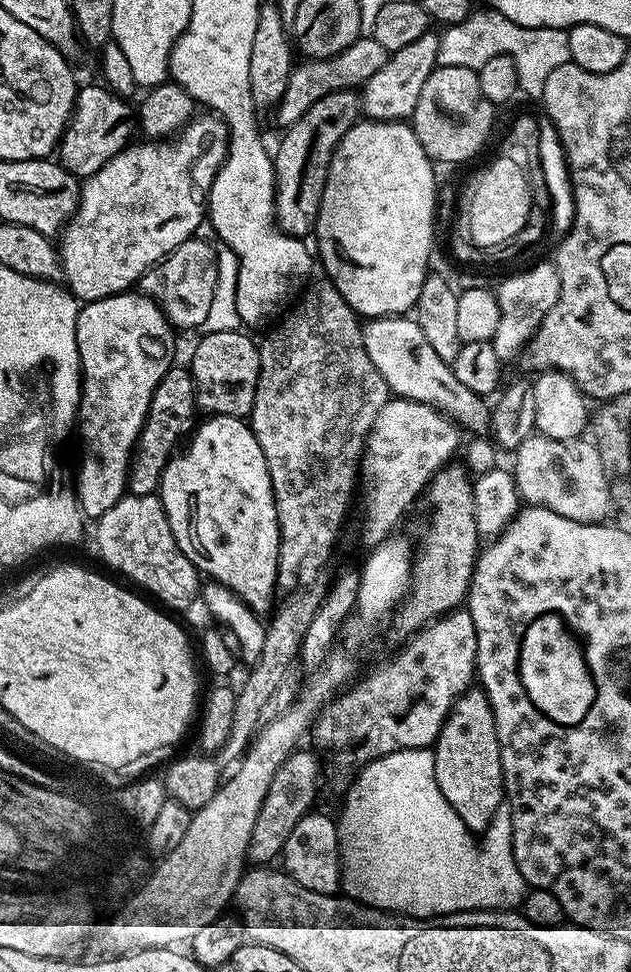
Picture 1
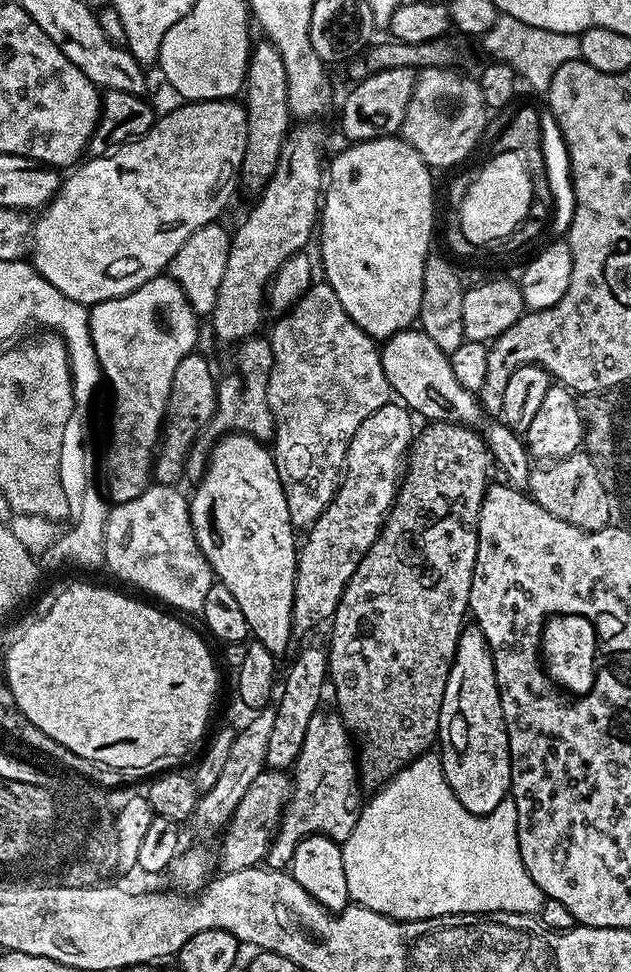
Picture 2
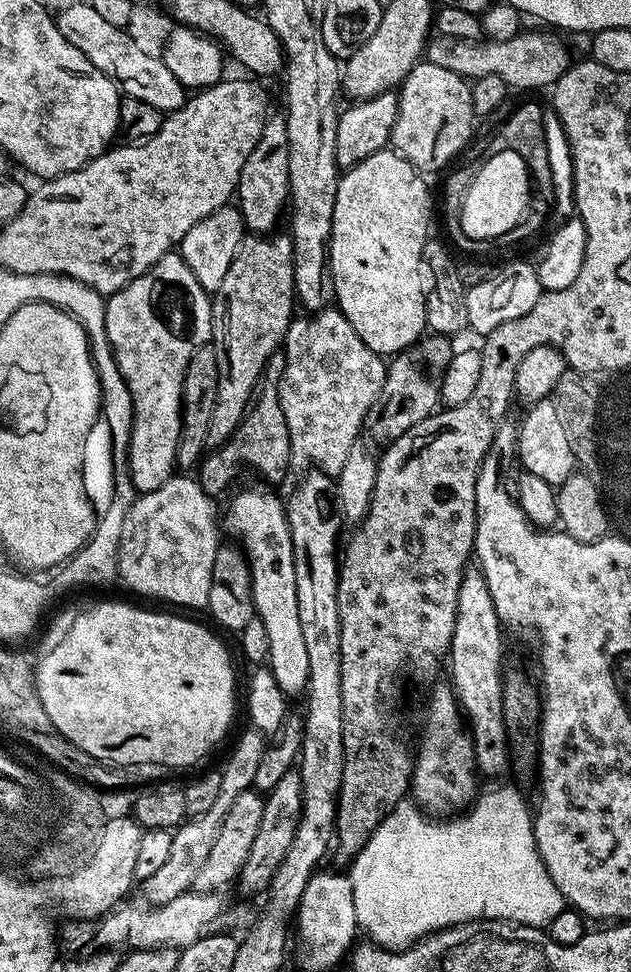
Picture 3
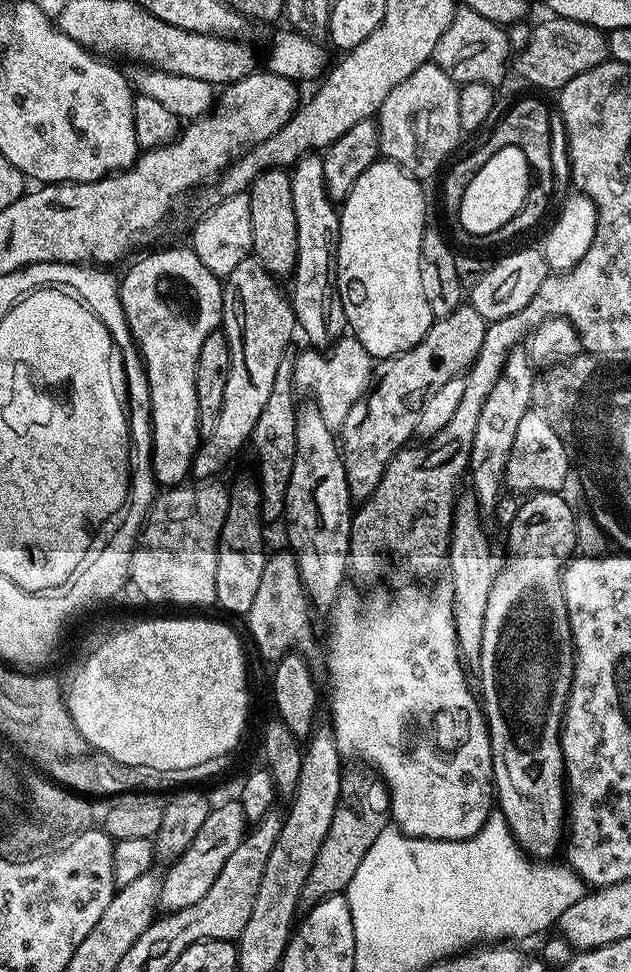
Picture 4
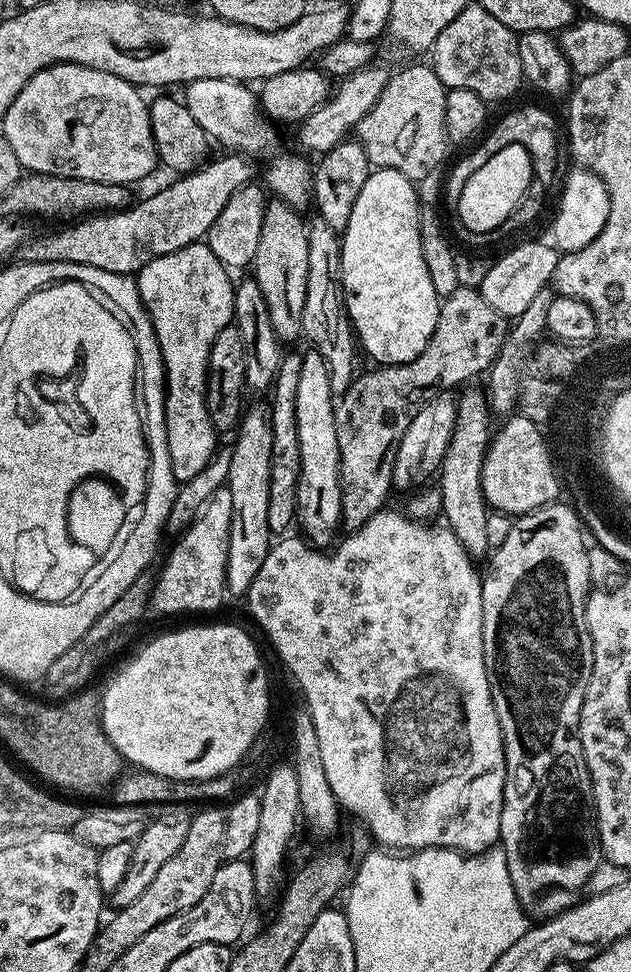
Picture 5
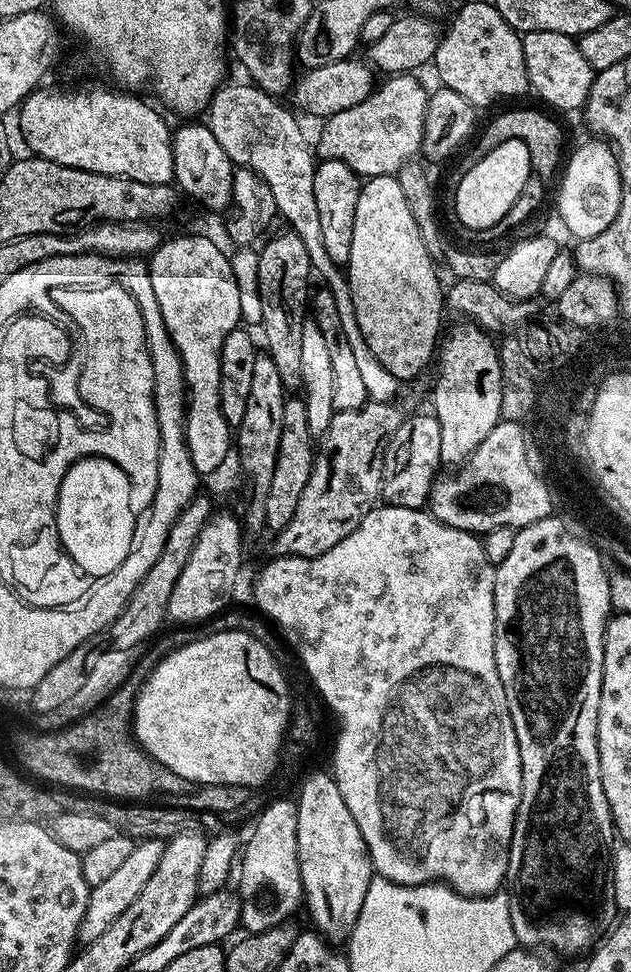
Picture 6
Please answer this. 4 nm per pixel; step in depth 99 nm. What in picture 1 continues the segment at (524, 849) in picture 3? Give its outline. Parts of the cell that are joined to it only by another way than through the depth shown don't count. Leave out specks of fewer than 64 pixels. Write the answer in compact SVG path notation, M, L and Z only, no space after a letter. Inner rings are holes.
M415 748L414 750L398 750L394 754L386 754L377 760L370 760L355 773L351 781L352 789L344 800L344 809L338 815L338 831L340 834L340 859L342 861L342 888L351 899L367 904L369 908L378 908L393 914L403 914L413 918L439 918L454 912L475 912L477 910L512 910L525 903L526 885L524 875L518 870L518 862L512 849L512 810L501 806L482 834L484 840L480 848L476 845L477 837L469 832L468 827L458 818L454 806L442 798L442 790L438 790L438 782L434 778L434 751L432 748Z

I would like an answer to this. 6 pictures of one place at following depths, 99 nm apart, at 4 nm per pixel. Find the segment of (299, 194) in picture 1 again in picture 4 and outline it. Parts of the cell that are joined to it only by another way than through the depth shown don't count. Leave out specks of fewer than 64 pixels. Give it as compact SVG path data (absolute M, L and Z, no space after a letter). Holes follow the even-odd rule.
M248 255L223 281L224 301L222 302L222 331L226 334L226 342L230 342L230 370L226 374L226 390L222 397L222 411L218 413L218 422L214 422L214 430L200 441L200 449L194 454L194 462L190 473L196 482L208 482L216 476L252 439L254 426L258 426L258 418L262 418L262 410L266 410L266 402L270 402L270 394L274 391L274 377L278 374L278 362L282 362L282 354L290 350L288 344L292 340L292 332L297 331L296 315L292 309L292 301L279 288L277 277L256 260L255 255Z

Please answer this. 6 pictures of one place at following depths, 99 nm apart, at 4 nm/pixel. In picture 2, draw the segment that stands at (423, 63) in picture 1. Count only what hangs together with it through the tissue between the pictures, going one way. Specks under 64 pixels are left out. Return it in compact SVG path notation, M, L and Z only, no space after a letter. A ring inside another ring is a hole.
M391 68L355 81L340 108L340 128L344 131L345 141L357 144L397 135L403 129L406 106L410 106L417 75L415 68Z

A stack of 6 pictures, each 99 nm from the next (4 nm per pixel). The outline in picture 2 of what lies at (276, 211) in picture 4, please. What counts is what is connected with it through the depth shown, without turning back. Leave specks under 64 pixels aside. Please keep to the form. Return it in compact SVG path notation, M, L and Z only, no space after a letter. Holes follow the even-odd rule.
M257 39L251 45L248 54L248 74L244 78L242 103L248 112L248 137L246 138L246 154L240 163L242 184L253 194L259 193L280 161L282 146L286 142L294 117L290 110L290 94L286 94L286 66L282 62L282 54L269 40Z

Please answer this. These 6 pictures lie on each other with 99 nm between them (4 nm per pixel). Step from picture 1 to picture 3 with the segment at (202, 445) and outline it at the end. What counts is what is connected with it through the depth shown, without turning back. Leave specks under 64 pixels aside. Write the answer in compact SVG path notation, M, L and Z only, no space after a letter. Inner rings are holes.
M267 487L244 488L228 504L228 528L237 536L239 547L248 557L248 569L252 579L252 606L255 615L262 622L268 639L268 659L266 666L274 674L278 686L282 686L285 696L295 698L308 687L310 661L306 655L306 641L302 639L302 625L298 618L298 586L294 582L294 550L290 542L290 526L283 499L279 500Z

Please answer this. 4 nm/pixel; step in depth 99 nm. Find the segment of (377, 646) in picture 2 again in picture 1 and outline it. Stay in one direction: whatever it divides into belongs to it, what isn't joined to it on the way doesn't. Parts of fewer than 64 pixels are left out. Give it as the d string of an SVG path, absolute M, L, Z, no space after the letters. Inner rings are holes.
M459 463L441 468L426 489L428 525L415 545L412 561L412 587L394 613L394 625L408 638L447 612L454 612L465 603L472 581L472 569L482 547L482 538L474 522L473 481Z

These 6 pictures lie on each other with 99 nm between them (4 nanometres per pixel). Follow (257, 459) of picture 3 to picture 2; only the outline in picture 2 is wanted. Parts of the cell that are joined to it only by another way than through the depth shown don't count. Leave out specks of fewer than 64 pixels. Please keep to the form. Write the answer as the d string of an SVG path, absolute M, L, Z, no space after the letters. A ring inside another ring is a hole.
M257 334L235 345L236 353L228 364L228 372L220 372L216 382L216 409L210 422L194 438L194 446L190 446L190 454L186 454L184 480L189 485L200 483L208 463L208 455L221 436L239 434L253 436L255 440L268 442L272 439L272 411L268 401L268 383L270 370L274 366L271 339Z

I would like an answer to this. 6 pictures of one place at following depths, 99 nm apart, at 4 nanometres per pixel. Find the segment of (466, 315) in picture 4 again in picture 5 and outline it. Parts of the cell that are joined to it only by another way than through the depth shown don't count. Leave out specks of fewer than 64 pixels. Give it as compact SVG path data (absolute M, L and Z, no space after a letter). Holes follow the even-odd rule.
M458 287L443 297L438 326L426 350L405 364L373 367L373 372L357 375L336 404L336 429L340 455L342 524L345 529L361 528L375 512L381 511L393 491L394 458L406 426L426 401L442 392L467 385L471 376L487 373L508 336L509 321L479 290Z

